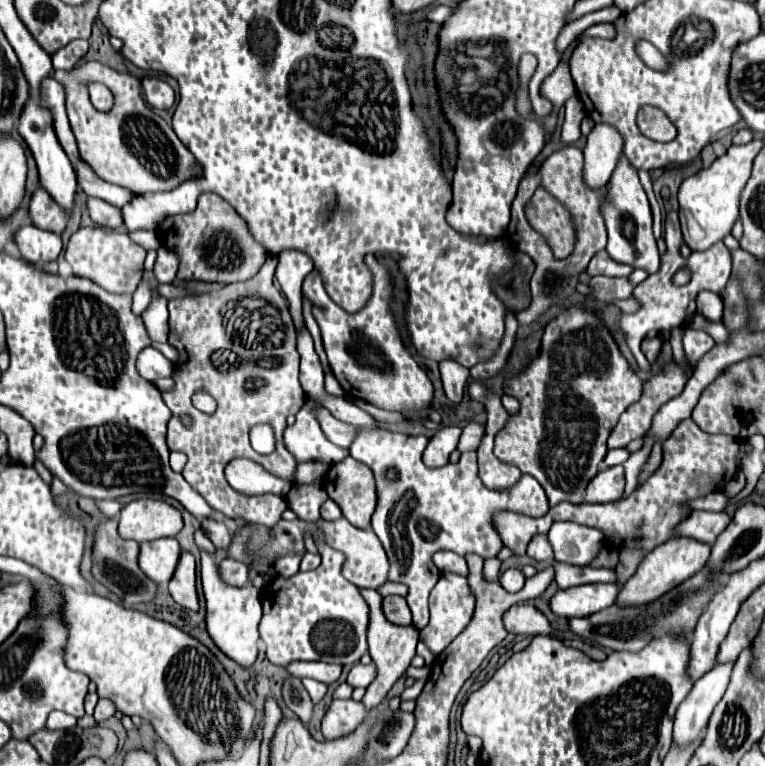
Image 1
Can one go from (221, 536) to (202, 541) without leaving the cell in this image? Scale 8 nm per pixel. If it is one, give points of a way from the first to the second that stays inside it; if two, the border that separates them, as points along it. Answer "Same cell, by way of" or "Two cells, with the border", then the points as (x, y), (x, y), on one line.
Two cells, with the border (201, 527), (204, 529), (209, 539), (211, 539), (213, 545), (215, 545), (215, 549), (218, 552)

